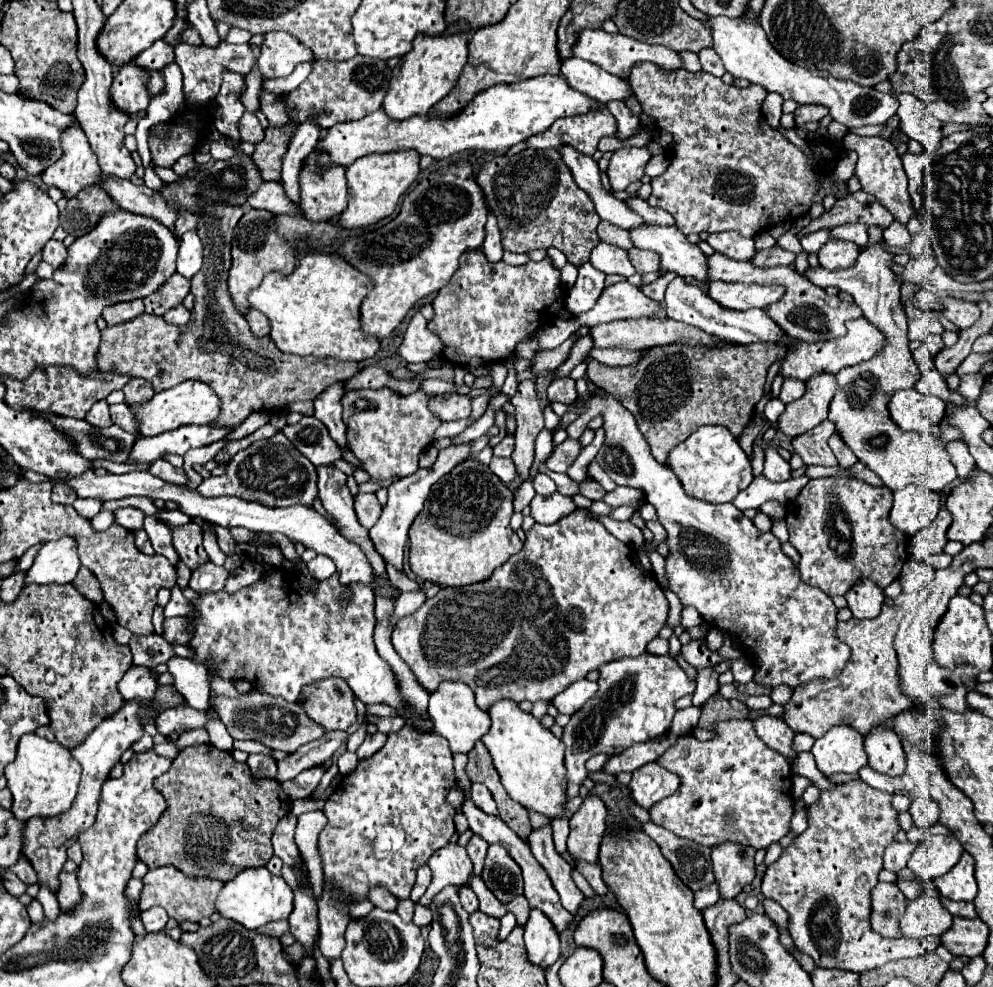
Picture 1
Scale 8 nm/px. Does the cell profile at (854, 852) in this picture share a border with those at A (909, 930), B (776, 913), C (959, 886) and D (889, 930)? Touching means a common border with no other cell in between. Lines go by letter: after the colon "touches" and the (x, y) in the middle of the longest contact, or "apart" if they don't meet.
A: touches (920, 937)
B: touches (781, 907)
C: apart
D: touches (870, 915)

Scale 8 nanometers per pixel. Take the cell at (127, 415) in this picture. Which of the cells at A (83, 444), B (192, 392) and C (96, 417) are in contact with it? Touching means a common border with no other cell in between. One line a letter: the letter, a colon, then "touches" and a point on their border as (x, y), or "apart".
A: touches (123, 430)
B: touches (136, 419)
C: touches (110, 415)

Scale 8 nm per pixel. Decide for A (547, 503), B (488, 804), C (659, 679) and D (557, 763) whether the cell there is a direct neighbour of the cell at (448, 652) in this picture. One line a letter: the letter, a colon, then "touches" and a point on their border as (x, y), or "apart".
A: touches (558, 519)
B: apart
C: touches (621, 658)
D: touches (500, 699)

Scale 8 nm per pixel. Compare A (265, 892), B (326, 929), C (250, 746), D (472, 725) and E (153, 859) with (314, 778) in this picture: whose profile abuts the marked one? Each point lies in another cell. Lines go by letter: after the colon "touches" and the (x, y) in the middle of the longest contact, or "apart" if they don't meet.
A: apart
B: apart
C: apart
D: apart
E: touches (285, 792)

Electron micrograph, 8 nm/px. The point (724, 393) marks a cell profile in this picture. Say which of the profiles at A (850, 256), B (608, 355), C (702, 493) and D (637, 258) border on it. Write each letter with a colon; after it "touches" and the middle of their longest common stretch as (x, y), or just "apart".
A: apart
B: touches (616, 366)
C: touches (694, 431)
D: apart

